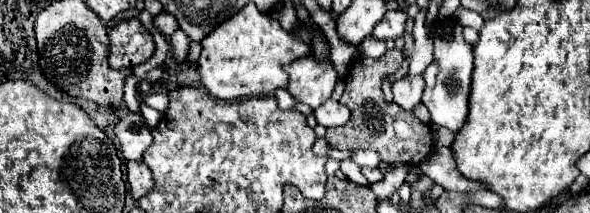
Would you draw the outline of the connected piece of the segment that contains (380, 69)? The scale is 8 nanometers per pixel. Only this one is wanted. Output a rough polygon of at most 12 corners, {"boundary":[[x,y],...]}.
{"boundary":[[399,50],[357,56],[341,102],[351,118],[327,130],[337,150],[375,150],[383,162],[419,164],[431,128],[389,104],[383,78]]}

